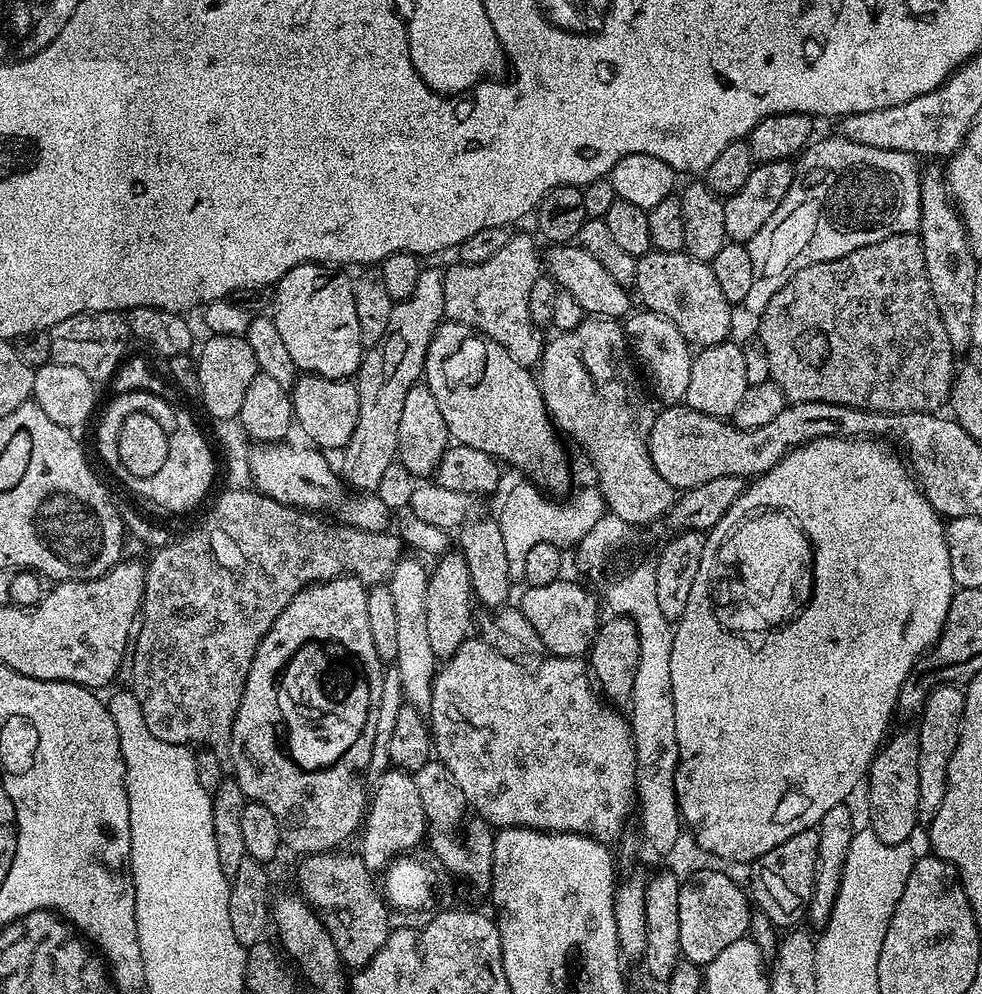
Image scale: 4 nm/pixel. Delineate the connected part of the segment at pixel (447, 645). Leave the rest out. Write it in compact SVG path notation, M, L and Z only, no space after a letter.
M449 550L431 565L426 590L426 630L430 646L437 661L443 662L456 653L458 646L466 642L474 632L474 612L472 616L472 583L466 558L459 550Z

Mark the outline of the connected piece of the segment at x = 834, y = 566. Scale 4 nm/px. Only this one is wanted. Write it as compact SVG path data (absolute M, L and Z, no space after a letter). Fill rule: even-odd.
M827 436L812 440L801 448L792 449L770 471L755 477L745 487L743 494L736 499L736 504L730 506L724 517L709 528L704 536L702 558L698 562L698 574L694 574L694 583L686 601L686 611L682 613L680 620L675 621L672 629L670 686L674 690L674 730L680 760L673 780L677 810L683 827L687 831L689 828L696 835L696 844L702 851L709 852L720 860L733 860L736 864L747 865L762 858L762 854L774 850L774 846L786 842L786 838L794 838L794 834L815 828L822 814L826 814L826 810L845 803L849 799L847 796L859 784L861 787L873 758L886 739L888 723L896 712L896 699L902 690L902 682L906 682L906 674L910 674L917 660L936 643L940 631L944 628L954 591L950 550L944 537L946 524L940 513L934 510L934 506L930 506L930 502L921 492L909 465L899 455L896 457L884 444L887 443L880 438L864 438L857 442L852 438ZM742 508L749 508L752 514L756 514L759 508L785 508L796 515L793 516L795 523L799 524L812 543L812 597L801 608L795 620L752 639L724 629L727 627L716 616L714 600L710 595L710 581L717 565L716 555L720 552L720 545L727 542L728 537L742 523Z

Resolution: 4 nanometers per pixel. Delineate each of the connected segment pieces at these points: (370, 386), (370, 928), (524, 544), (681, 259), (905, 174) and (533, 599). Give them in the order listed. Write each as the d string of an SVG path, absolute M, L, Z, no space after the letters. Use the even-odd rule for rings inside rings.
M428 266L421 267L414 294L393 303L386 334L364 353L360 369L354 377L358 390L358 426L354 426L350 442L342 449L343 479L349 485L352 483L361 493L375 493L378 482L382 482L383 472L391 464L397 463L398 425L402 418L402 406L406 403L406 394L410 394L414 385L421 383L430 342L446 320L445 306L444 272Z
M333 850L330 852L314 852L305 855L303 859L301 859L304 861L302 861L301 864L296 868L296 880L298 883L300 883L300 888L298 887L299 895L303 896L309 904L314 906L320 919L323 920L324 928L330 934L330 938L334 942L334 946L338 950L338 954L344 959L345 965L347 965L349 969L359 970L367 966L368 963L372 961L374 956L386 946L386 942L388 941L388 933L390 931L390 923L388 924L388 912L390 913L390 908L382 895L381 889L378 887L377 881L376 884L374 881L372 881L375 880L373 873L368 871L368 868L362 862L360 855L352 853L351 856L350 853L344 851L345 850Z
M523 483L516 484L509 490L498 513L500 529L506 538L506 559L510 562L510 574L513 578L523 577L528 553L534 546L538 546L538 542L550 542L561 550L568 550L568 547L571 549L579 545L580 540L586 538L590 530L594 530L598 518L606 514L604 495L600 493L599 487L582 489L573 498L572 504L555 504L552 501L555 499L549 498L535 484Z
M650 251L636 261L636 283L634 285L635 295L638 297L647 311L654 314L662 314L688 339L689 345L697 349L709 348L715 344L723 344L729 339L732 332L733 305L726 302L726 294L718 286L714 279L714 270L711 263L689 256L687 252L658 252Z
M833 134L829 140L818 140L809 143L799 157L798 163L795 165L796 177L792 179L792 185L786 198L782 198L782 206L778 206L778 210L774 210L770 222L766 222L766 226L762 226L762 230L758 230L758 234L754 234L754 238L747 243L750 262L754 266L754 282L750 286L750 294L746 294L744 299L743 311L753 312L753 314L764 312L770 298L774 298L774 294L778 294L778 290L782 290L782 286L786 286L786 282L790 282L790 278L794 278L794 274L798 274L798 270L806 270L806 266L827 260L837 260L862 246L882 242L882 238L890 238L894 234L902 234L903 232L916 232L920 227L920 174L922 168L921 165L916 165L919 164L917 157L911 156L909 152L878 150L874 146L862 146L858 142L844 139L839 134Z
M561 578L550 582L550 586L525 587L523 591L524 597L518 601L519 610L526 614L526 622L538 630L538 638L542 638L545 649L551 655L583 657L591 649L602 615L595 598L582 585Z

